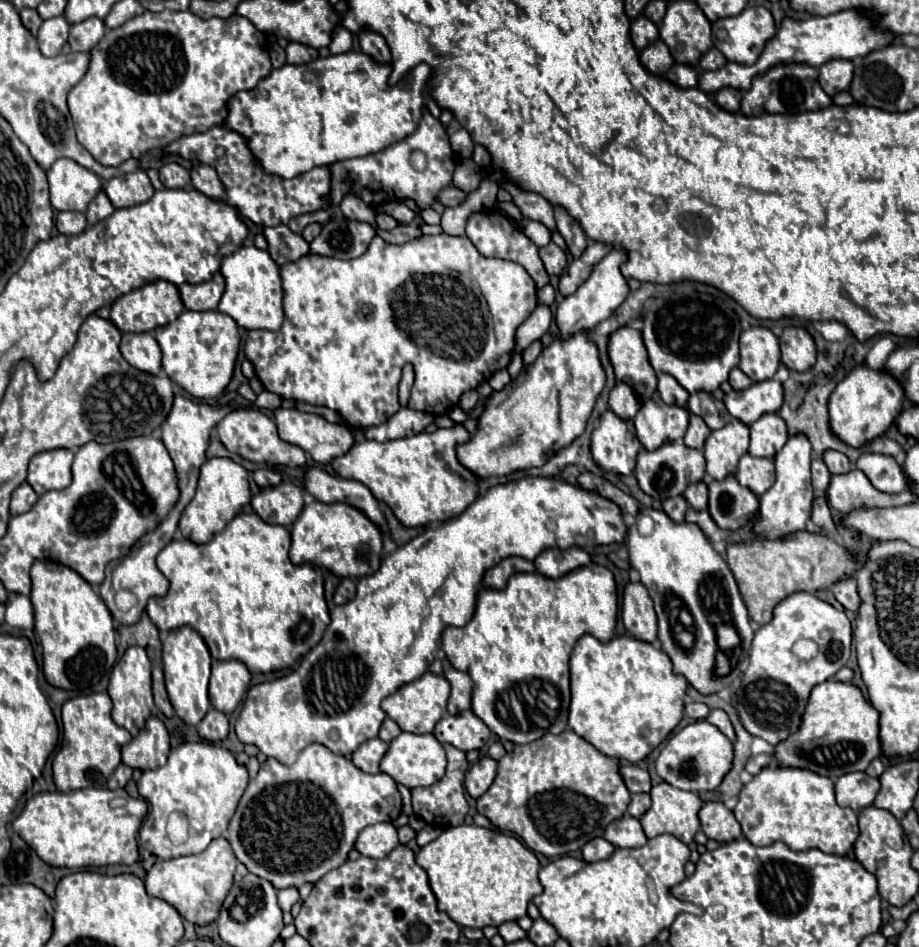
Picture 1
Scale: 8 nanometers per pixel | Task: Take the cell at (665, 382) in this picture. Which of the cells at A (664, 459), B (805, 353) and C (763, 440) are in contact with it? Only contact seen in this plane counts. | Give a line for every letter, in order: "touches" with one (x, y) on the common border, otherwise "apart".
A: apart
B: apart
C: apart

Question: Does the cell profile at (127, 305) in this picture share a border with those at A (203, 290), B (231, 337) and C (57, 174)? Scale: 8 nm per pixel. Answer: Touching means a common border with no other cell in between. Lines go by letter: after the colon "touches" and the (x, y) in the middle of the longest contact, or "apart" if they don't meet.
A: touches (180, 298)
B: touches (170, 322)
C: apart

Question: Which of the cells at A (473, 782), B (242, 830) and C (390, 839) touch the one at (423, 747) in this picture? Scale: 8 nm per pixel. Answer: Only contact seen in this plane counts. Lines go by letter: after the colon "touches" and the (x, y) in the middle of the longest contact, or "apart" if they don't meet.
A: apart
B: touches (390, 776)
C: apart

